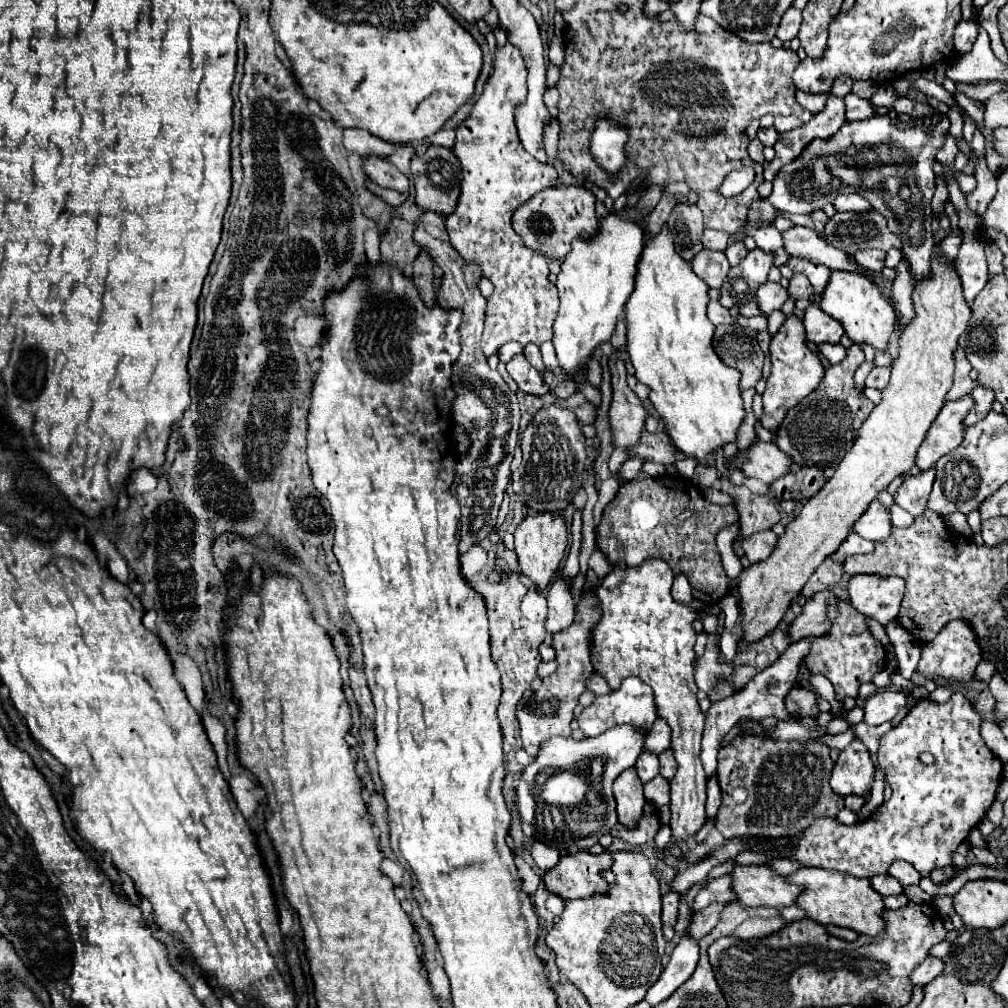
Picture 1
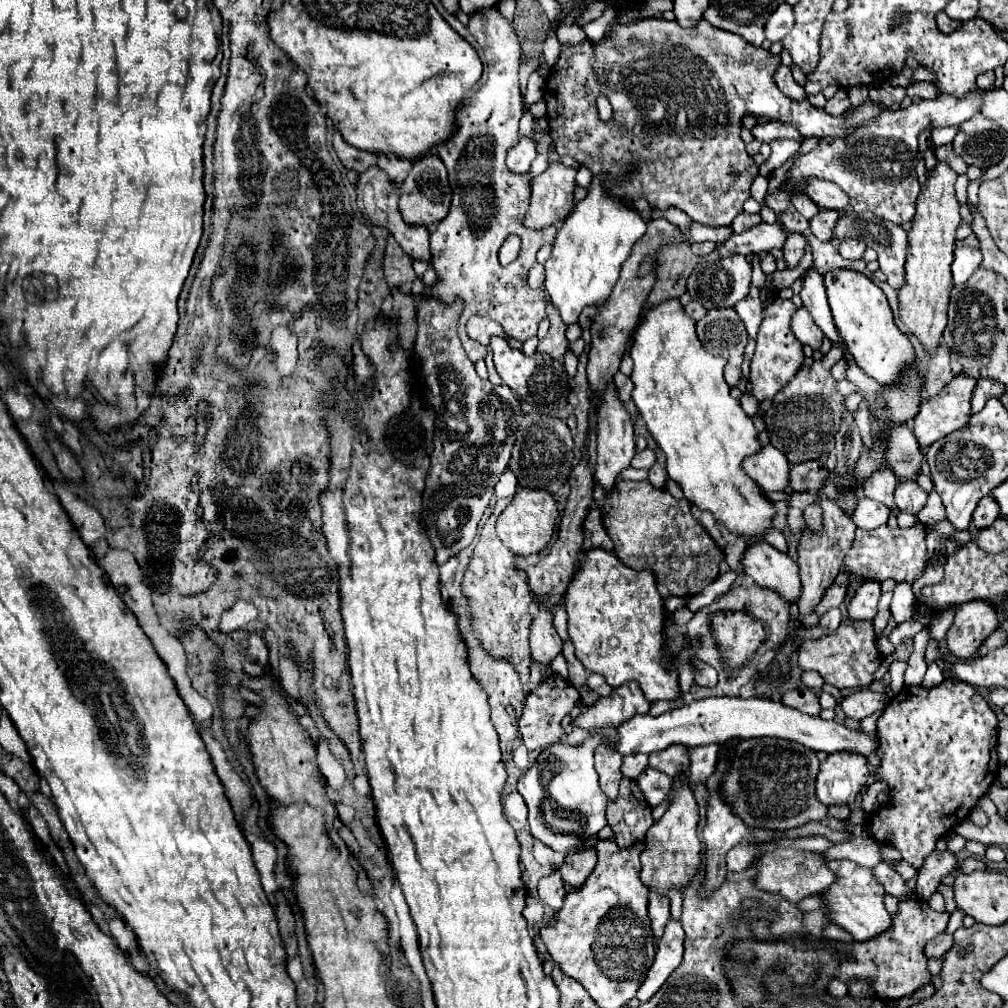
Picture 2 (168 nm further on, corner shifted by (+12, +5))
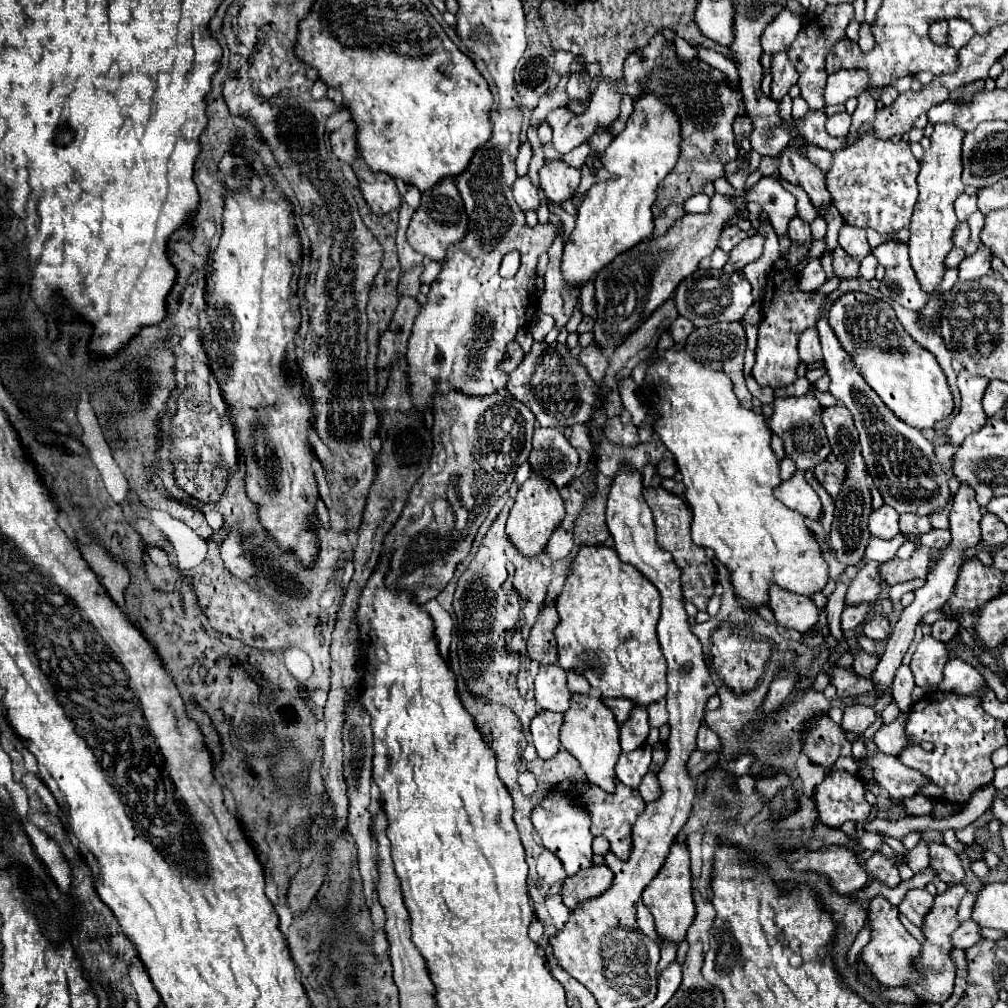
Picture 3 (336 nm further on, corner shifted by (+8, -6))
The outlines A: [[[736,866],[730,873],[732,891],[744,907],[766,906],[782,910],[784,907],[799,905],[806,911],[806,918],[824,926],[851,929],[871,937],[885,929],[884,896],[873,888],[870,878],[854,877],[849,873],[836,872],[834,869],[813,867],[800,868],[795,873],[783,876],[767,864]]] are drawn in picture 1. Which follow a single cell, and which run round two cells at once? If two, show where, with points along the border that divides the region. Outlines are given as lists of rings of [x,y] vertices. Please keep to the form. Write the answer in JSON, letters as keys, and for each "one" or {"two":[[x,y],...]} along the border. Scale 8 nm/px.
{"A":{"two":[[786,876],[791,882],[799,884],[804,889],[796,898],[796,904]]}}

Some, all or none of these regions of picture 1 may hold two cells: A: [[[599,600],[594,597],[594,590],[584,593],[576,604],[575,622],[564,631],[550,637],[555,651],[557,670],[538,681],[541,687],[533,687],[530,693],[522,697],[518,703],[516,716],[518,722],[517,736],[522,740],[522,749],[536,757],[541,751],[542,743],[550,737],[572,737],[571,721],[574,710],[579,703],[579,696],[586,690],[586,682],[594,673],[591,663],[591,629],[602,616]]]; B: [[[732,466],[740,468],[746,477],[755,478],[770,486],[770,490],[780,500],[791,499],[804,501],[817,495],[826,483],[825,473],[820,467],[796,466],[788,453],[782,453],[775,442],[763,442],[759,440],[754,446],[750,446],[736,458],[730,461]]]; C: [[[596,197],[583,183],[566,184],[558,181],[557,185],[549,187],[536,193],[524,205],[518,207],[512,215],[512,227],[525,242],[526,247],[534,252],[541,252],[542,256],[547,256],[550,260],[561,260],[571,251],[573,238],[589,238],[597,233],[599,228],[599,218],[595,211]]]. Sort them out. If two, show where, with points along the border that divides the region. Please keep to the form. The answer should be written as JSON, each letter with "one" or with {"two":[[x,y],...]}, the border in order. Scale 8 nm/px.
{"A":"one","B":{"two":[[794,464],[787,473],[770,486]]},"C":"one"}

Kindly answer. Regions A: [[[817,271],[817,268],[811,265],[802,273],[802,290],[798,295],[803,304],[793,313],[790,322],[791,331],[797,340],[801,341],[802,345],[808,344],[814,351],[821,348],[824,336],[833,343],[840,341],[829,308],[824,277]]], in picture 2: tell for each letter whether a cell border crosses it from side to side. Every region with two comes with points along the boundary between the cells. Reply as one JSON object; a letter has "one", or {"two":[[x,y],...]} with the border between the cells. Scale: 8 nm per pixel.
{"A":{"two":[[802,306],[807,310],[824,335]]}}

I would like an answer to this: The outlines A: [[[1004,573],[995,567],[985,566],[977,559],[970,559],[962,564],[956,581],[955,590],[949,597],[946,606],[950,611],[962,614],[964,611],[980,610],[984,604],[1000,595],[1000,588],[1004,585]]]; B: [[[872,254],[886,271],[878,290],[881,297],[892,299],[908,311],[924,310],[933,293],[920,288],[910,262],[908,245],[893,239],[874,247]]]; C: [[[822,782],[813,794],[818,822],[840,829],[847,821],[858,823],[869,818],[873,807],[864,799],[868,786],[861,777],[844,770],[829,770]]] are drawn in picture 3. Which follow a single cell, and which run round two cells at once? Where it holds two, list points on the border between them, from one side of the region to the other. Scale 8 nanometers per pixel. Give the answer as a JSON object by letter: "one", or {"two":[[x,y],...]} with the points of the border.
{"A":"one","B":"one","C":"one"}

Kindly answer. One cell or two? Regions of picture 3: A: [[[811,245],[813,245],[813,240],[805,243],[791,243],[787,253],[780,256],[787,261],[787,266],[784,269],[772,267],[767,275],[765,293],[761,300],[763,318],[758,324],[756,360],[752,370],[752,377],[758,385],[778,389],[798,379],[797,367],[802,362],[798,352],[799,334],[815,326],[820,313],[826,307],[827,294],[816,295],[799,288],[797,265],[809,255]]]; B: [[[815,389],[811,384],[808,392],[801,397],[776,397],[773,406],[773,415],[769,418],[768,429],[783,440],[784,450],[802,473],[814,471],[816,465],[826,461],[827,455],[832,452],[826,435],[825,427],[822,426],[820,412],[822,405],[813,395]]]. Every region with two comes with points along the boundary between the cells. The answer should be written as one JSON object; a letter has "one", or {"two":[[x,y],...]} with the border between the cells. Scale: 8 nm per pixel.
{"A":"one","B":"one"}

